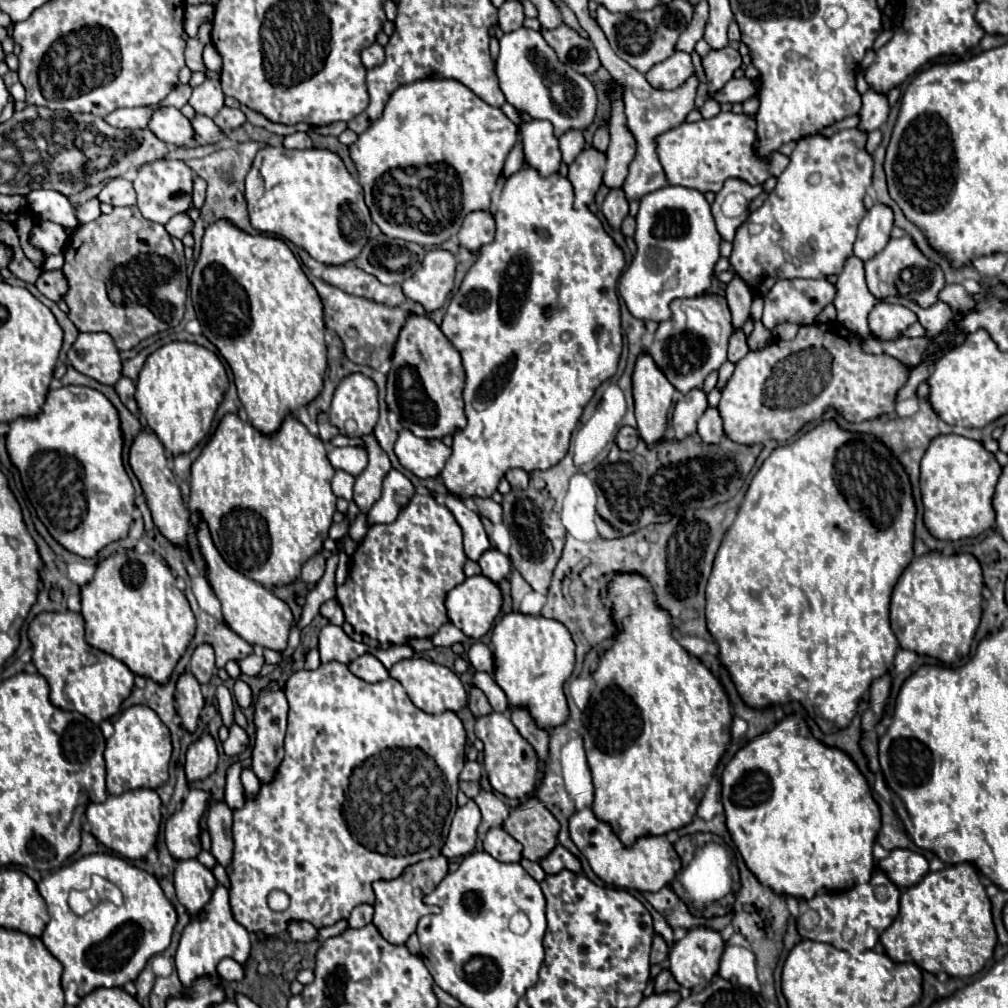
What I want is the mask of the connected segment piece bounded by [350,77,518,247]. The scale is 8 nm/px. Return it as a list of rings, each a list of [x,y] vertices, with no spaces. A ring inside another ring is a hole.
[[[430,77],[424,81],[416,81],[412,85],[398,87],[392,93],[390,101],[386,103],[382,117],[374,121],[366,133],[358,135],[358,141],[354,145],[350,145],[350,157],[358,169],[358,181],[364,189],[366,205],[372,213],[374,223],[378,223],[382,233],[392,239],[404,239],[424,247],[432,247],[456,235],[466,213],[490,207],[492,189],[496,185],[498,175],[502,173],[504,161],[516,139],[518,139],[518,127],[502,113],[502,109],[490,107],[458,81]],[[428,165],[442,165],[442,187],[438,187],[438,201],[432,205],[434,207],[432,217],[426,219],[426,215],[416,211],[412,213],[412,217],[406,217],[406,211],[400,211],[398,193],[394,193],[396,189],[390,185],[388,175],[394,169],[408,169],[408,167],[418,169]]]

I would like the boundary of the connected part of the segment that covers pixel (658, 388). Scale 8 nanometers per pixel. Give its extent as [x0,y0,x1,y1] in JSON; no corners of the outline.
[634,353,674,445]

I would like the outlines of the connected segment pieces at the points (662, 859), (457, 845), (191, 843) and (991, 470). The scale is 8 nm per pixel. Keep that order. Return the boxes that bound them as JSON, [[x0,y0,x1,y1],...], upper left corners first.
[[570,809,680,891],[442,801,480,859],[166,791,208,859],[920,435,1002,539]]

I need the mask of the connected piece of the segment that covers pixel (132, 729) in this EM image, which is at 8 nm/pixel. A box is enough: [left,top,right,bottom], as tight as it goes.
[106,705,172,795]

